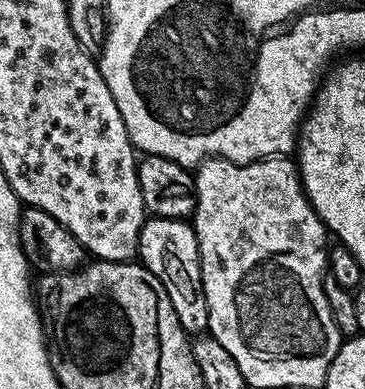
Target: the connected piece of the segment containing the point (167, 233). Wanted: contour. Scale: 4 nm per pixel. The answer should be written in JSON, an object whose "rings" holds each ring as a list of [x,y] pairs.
{"rings":[[[151,216],[140,231],[138,257],[141,264],[164,283],[182,328],[190,335],[201,334],[208,326],[208,303],[204,299],[202,256],[193,224],[176,217]]]}

